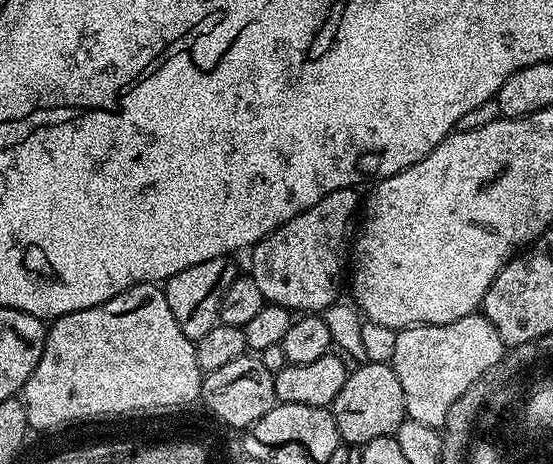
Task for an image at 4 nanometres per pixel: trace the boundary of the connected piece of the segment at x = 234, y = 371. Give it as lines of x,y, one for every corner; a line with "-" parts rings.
247,354
236,358
236,362
227,362
225,366
220,366
220,370
212,370
205,373
202,382
201,403
206,403
206,408
218,420
223,420
230,428
238,428
237,430
246,430
253,426
257,420
264,418
264,414
268,414
268,410
272,410
278,395
274,389
274,373
268,370
268,366
264,366
261,358
254,354

